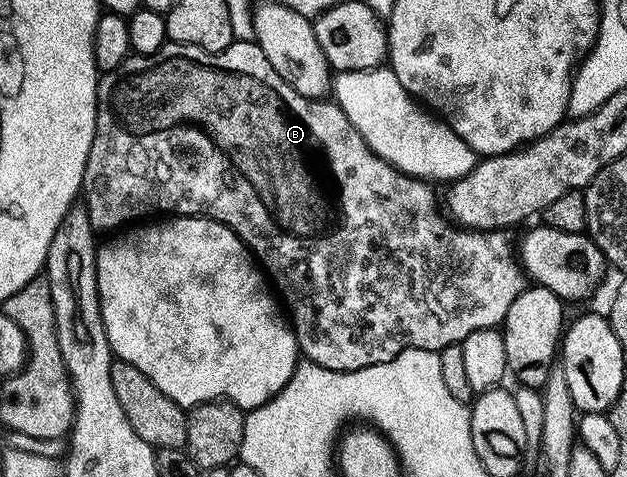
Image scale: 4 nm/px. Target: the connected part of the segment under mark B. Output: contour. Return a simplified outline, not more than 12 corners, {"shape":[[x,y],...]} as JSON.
{"shape":[[258,43],[100,74],[92,227],[224,223],[302,358],[498,328],[452,225]]}

